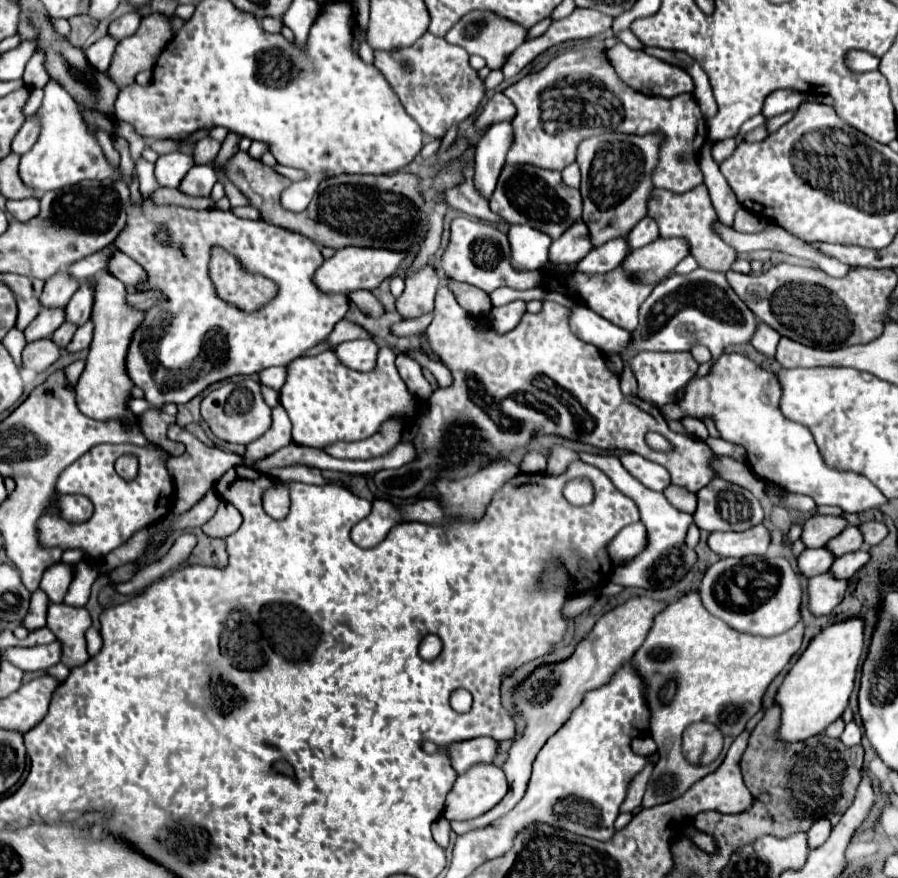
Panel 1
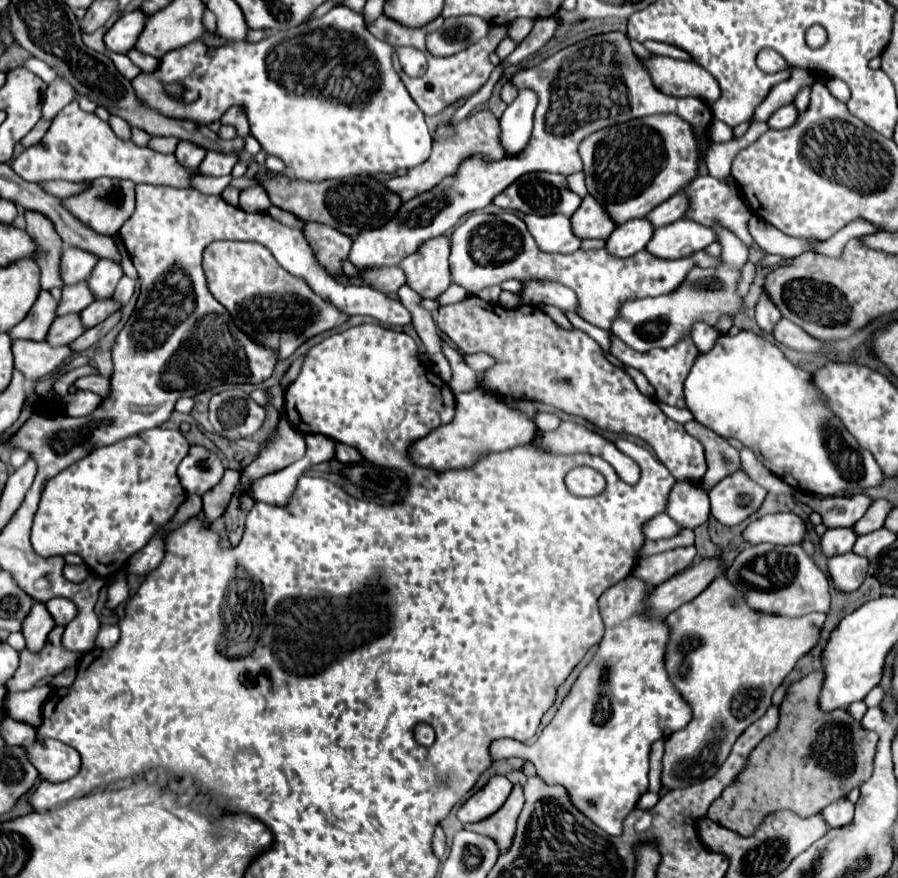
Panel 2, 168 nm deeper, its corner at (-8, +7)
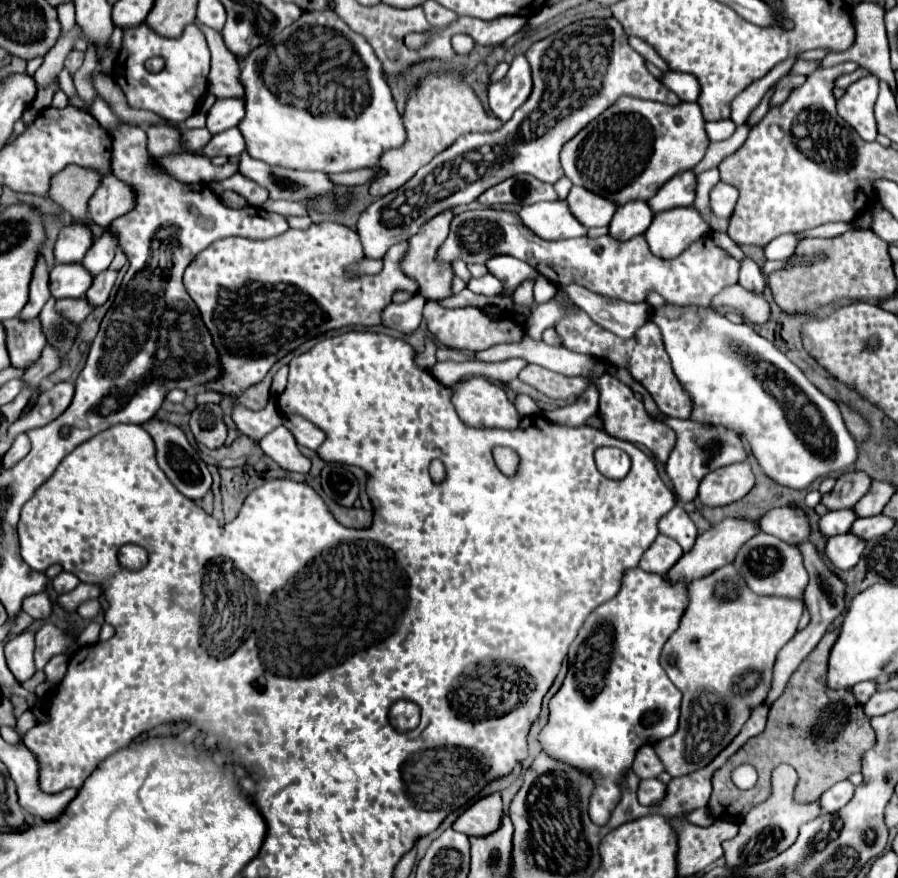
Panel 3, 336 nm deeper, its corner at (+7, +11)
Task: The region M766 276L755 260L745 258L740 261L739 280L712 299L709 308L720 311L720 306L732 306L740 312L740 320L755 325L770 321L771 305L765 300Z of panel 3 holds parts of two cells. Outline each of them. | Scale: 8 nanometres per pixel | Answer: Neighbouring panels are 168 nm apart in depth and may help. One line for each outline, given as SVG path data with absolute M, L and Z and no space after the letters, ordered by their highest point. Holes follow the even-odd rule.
M745 258L740 261L739 280L737 282L748 292L764 295L765 287L767 287L766 276L763 275L761 267L756 264L755 260Z
M736 283L729 286L720 294L712 299L709 308L714 311L720 311L720 306L732 306L740 312L740 320L755 325L764 325L770 321L771 305L765 300L763 295L748 292L748 289L742 288Z

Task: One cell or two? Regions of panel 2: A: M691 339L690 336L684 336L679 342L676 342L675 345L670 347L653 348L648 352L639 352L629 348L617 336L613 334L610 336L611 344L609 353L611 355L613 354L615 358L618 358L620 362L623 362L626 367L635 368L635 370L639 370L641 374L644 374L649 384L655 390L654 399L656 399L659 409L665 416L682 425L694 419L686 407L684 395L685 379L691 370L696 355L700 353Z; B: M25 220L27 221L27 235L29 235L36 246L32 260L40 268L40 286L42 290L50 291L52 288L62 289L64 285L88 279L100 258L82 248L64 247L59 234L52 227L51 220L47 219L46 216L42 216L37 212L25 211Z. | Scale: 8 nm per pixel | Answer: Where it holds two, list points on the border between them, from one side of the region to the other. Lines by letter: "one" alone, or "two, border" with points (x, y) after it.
A: two, border (657, 401), (678, 408), (685, 407)
B: two, border (64, 247), (61, 251), (59, 263), (61, 279), (64, 284)

